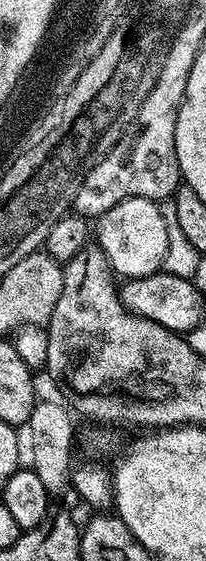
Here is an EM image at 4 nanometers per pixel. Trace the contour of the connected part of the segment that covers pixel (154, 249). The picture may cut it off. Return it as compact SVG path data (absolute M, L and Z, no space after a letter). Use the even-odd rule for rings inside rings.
M129 198L117 202L98 217L99 240L97 247L111 263L111 271L119 278L148 276L163 268L169 246L169 234L165 226L162 207L149 198Z

